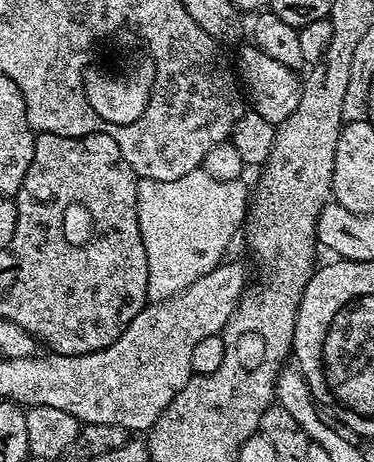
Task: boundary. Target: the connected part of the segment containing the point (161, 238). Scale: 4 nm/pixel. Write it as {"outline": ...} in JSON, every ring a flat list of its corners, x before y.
{"outline":[[196,170,175,181,137,180,137,220,143,237,143,249,147,249,147,293,149,303,158,303,167,297,175,297,191,281,199,281,211,273,226,258,225,250,233,238,238,238,251,202,250,188,245,188,244,178,235,181,215,181,206,171]]}

